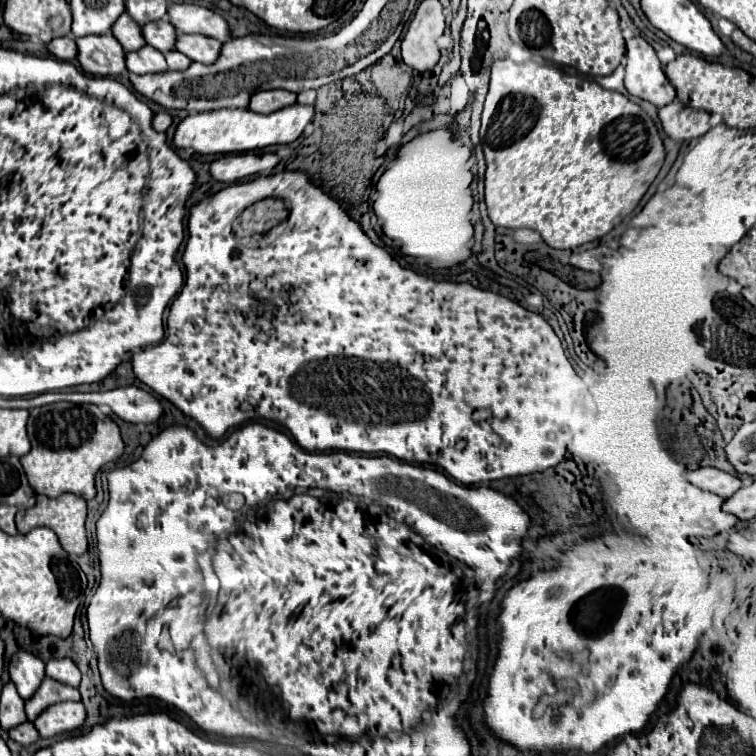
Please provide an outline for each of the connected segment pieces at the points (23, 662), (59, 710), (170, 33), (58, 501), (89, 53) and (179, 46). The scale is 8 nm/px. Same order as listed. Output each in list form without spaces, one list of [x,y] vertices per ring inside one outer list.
[[[20,650],[12,654],[8,664],[8,674],[10,674],[10,680],[16,684],[18,694],[26,700],[30,694],[38,690],[38,684],[42,682],[42,676],[46,672],[44,672],[44,662],[40,658]]]
[[[56,702],[48,706],[32,724],[42,738],[52,738],[62,732],[74,732],[84,724],[86,710],[82,702]]]
[[[160,18],[156,22],[148,22],[142,26],[142,36],[144,36],[146,44],[154,46],[162,54],[166,54],[174,48],[174,34],[176,34],[176,30],[170,24],[170,20],[166,20],[166,18]]]
[[[62,494],[58,498],[46,498],[46,496],[38,496],[34,508],[30,510],[22,510],[18,512],[16,516],[16,528],[20,534],[26,534],[38,526],[50,526],[62,548],[68,552],[68,554],[84,554],[88,550],[88,540],[86,540],[86,528],[84,528],[84,522],[86,522],[86,500],[80,498],[80,496],[74,496],[74,494]]]
[[[110,34],[76,38],[78,62],[90,76],[120,76],[126,72],[124,48]]]
[[[178,34],[176,36],[176,50],[186,54],[192,62],[202,64],[214,64],[214,60],[220,56],[222,42],[210,36],[202,34]]]

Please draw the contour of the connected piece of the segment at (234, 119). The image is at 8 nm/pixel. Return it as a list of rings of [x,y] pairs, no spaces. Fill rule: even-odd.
[[[292,104],[274,114],[256,114],[250,110],[210,110],[200,114],[190,114],[176,126],[174,146],[192,148],[200,154],[230,154],[230,152],[248,152],[272,144],[290,144],[294,142],[306,124],[314,116],[314,104],[302,106]]]

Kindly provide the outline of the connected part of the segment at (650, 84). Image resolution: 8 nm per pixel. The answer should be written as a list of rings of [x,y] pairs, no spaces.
[[[644,38],[626,42],[626,90],[632,96],[652,102],[662,108],[676,98],[676,90],[666,78],[654,48]]]

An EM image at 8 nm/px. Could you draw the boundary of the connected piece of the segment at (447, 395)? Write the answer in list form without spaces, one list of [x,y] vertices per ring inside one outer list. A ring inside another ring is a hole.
[[[278,172],[270,176],[258,176],[248,182],[232,184],[222,188],[220,192],[202,198],[194,204],[188,212],[188,240],[182,254],[182,264],[186,266],[186,282],[180,294],[174,298],[168,320],[166,320],[166,336],[160,344],[148,346],[132,354],[132,370],[138,382],[154,388],[156,394],[166,398],[174,404],[184,416],[192,418],[202,426],[206,436],[219,441],[228,430],[244,424],[248,420],[264,418],[282,424],[292,432],[298,446],[304,450],[344,450],[344,452],[362,452],[362,454],[388,454],[404,462],[418,462],[418,464],[434,464],[446,476],[454,478],[464,486],[524,476],[532,472],[544,472],[546,468],[554,468],[562,462],[568,446],[568,436],[574,436],[574,406],[578,410],[578,418],[582,416],[584,408],[590,402],[588,386],[580,380],[574,372],[572,364],[568,362],[560,338],[554,334],[550,324],[540,316],[534,314],[520,304],[512,302],[506,296],[500,296],[492,290],[476,288],[466,282],[448,282],[448,280],[434,280],[422,274],[416,274],[408,268],[402,268],[384,248],[376,246],[362,230],[360,222],[354,222],[348,212],[330,198],[324,190],[320,190],[306,172]],[[264,198],[284,198],[290,202],[290,214],[286,220],[284,232],[268,246],[260,250],[250,250],[234,240],[232,236],[232,216],[238,216],[250,204],[264,200]],[[256,280],[256,292],[260,294],[252,302],[252,310],[240,314],[228,304],[228,296],[222,290],[222,284],[230,284],[230,290],[240,290],[248,294],[250,284]],[[296,286],[296,308],[294,310],[280,310],[280,292]]]

